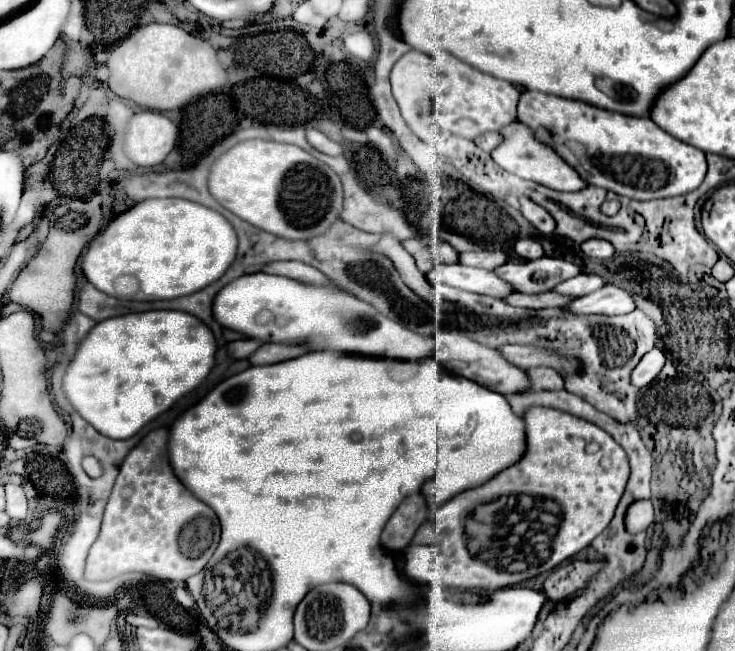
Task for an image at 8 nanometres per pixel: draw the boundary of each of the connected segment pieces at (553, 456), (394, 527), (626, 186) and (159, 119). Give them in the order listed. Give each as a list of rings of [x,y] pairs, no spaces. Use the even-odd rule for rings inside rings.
[[[532,407],[526,411],[524,421],[528,433],[528,451],[520,463],[498,473],[494,479],[490,479],[490,483],[456,495],[436,511],[434,545],[414,547],[416,553],[410,557],[410,571],[424,571],[424,575],[428,575],[428,579],[420,581],[440,579],[450,589],[458,589],[458,583],[462,583],[462,589],[484,591],[512,587],[552,571],[564,559],[588,547],[592,539],[610,525],[630,477],[630,461],[626,451],[622,451],[622,447],[606,431],[570,413]],[[602,459],[608,459],[610,465],[604,465]]]
[[[420,493],[410,495],[402,507],[388,519],[384,533],[382,533],[382,545],[390,553],[400,553],[404,547],[408,547],[412,535],[416,533],[418,525],[426,519],[426,501]]]
[[[524,91],[518,103],[518,121],[526,123],[536,139],[552,145],[562,159],[580,171],[586,183],[630,199],[646,201],[684,195],[698,189],[706,177],[704,153],[668,135],[652,119],[632,119],[584,101]]]
[[[138,111],[126,131],[124,151],[140,167],[162,165],[180,141],[180,127],[158,111]]]

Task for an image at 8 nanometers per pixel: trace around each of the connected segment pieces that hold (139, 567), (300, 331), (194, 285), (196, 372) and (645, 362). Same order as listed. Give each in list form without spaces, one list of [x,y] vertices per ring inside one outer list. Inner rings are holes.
[[[160,427],[150,431],[124,459],[110,501],[106,505],[100,537],[90,549],[86,561],[86,577],[104,581],[122,573],[144,573],[160,581],[186,581],[200,573],[220,543],[220,521],[218,515],[200,499],[196,499],[182,481],[174,475],[168,461],[168,429]]]
[[[262,271],[228,283],[214,297],[212,311],[214,319],[226,329],[244,333],[252,339],[266,339],[266,343],[290,343],[302,339],[302,343],[310,343],[312,347],[316,347],[316,351],[338,349],[358,355],[408,361],[434,357],[432,335],[420,335],[402,327],[400,323],[386,319],[372,305],[356,299],[354,295],[326,291],[322,287],[302,287],[292,279],[268,275]],[[262,311],[272,313],[272,319],[268,323],[258,321],[258,315]]]
[[[146,199],[118,215],[82,255],[86,279],[126,301],[170,301],[202,291],[234,263],[238,235],[218,211],[186,199]]]
[[[144,311],[120,315],[98,323],[80,343],[64,375],[64,393],[72,407],[102,435],[130,439],[148,423],[166,413],[180,397],[198,389],[216,365],[218,343],[214,333],[198,317],[184,311]]]
[[[656,347],[652,351],[648,351],[642,361],[638,363],[638,367],[634,369],[632,373],[632,383],[636,387],[648,387],[656,377],[658,373],[662,371],[662,367],[666,365],[666,351]]]

